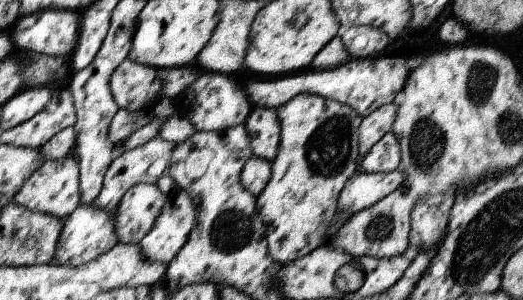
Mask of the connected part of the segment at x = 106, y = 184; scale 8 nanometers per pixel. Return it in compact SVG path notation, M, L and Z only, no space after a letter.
M156 136L148 141L148 143L126 151L120 157L112 160L112 163L107 167L102 189L95 199L97 207L105 212L115 213L122 196L133 185L141 183L156 184L161 177L160 175L162 175L162 171L171 163L171 153L175 147L176 143Z

